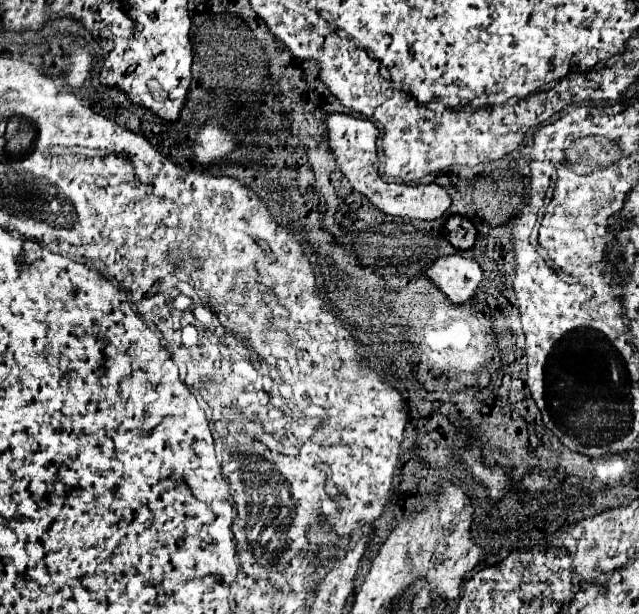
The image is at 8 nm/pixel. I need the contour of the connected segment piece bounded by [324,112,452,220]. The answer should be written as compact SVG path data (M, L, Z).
M330 114L326 120L328 146L338 164L338 170L350 180L352 190L366 196L378 210L390 216L406 216L414 220L436 220L440 218L452 204L448 192L438 184L388 184L378 174L378 156L376 156L376 138L378 128L370 120L356 120L348 114Z

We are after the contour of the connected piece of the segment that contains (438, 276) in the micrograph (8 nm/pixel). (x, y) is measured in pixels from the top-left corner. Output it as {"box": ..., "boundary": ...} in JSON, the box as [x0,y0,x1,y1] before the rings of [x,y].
{"box":[424,256,484,304],"boundary":[[[442,256],[424,268],[424,276],[452,302],[464,304],[480,288],[484,276],[474,260],[464,256]]]}

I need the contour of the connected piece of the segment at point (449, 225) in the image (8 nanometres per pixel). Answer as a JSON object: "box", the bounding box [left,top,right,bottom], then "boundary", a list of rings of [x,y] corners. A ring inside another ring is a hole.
{"box":[442,216,476,250],"boundary":[[[448,216],[442,226],[444,238],[456,248],[456,250],[468,250],[476,242],[476,228],[472,222],[464,216]]]}

